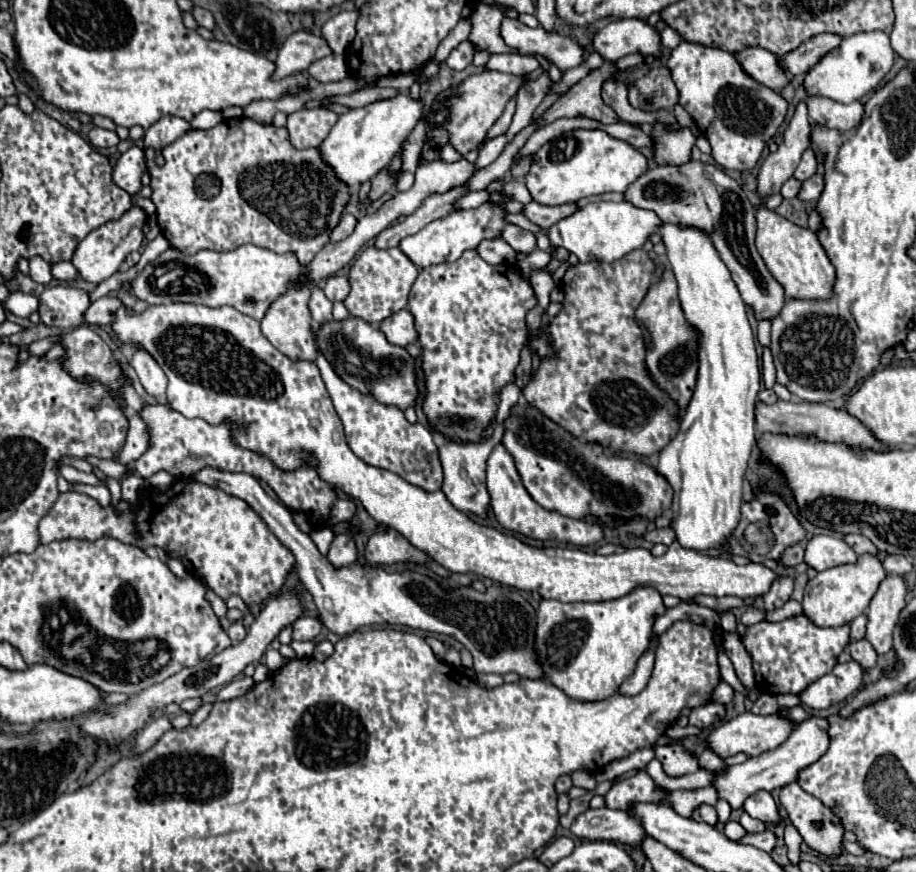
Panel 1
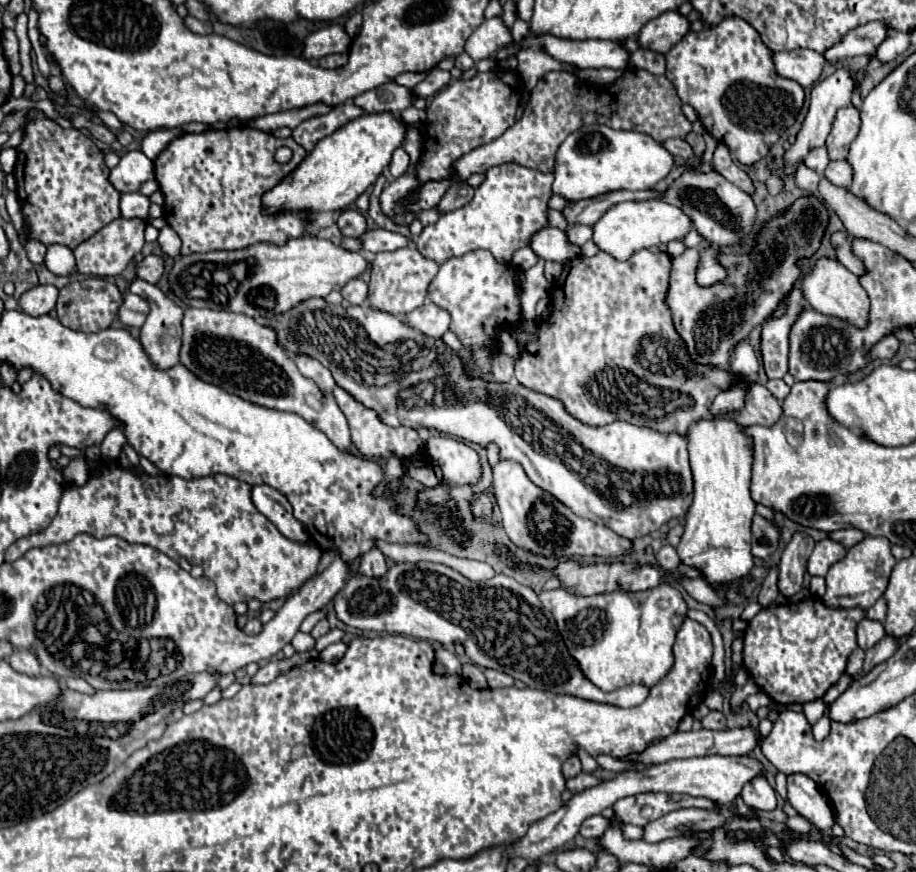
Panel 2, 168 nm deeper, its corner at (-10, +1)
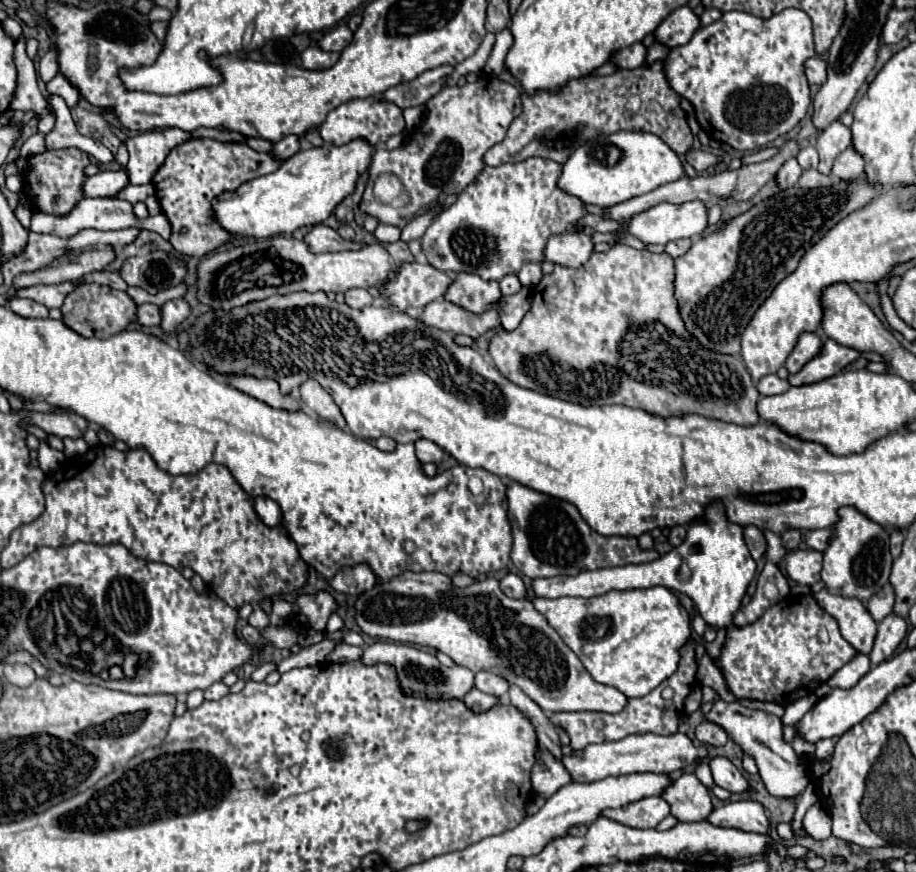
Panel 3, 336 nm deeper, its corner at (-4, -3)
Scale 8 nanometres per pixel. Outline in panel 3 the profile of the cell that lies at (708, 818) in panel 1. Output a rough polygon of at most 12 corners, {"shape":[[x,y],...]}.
{"shape":[[650,796],[602,816],[630,828],[656,828],[670,816],[662,796]]}

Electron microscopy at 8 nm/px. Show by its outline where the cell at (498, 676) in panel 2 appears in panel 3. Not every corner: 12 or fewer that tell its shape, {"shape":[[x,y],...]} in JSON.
{"shape":[[476,672],[474,686],[502,698],[510,684],[490,672]]}

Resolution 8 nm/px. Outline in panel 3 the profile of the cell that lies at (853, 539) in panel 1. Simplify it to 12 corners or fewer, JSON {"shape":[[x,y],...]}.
{"shape":[[830,528],[804,534],[810,548],[822,552],[830,542]]}

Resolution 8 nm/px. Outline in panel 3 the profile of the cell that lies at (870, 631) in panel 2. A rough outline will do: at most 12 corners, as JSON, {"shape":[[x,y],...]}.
{"shape":[[820,590],[814,598],[842,636],[868,654],[876,622],[858,598]]}

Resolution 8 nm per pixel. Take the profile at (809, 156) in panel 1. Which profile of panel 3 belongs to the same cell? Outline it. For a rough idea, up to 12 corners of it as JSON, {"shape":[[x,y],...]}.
{"shape":[[802,148],[796,158],[804,170],[818,166],[816,148]]}

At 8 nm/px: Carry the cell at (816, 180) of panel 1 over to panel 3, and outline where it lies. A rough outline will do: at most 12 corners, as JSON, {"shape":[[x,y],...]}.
{"shape":[[846,148],[832,166],[832,176],[854,182],[864,172],[864,160]]}

